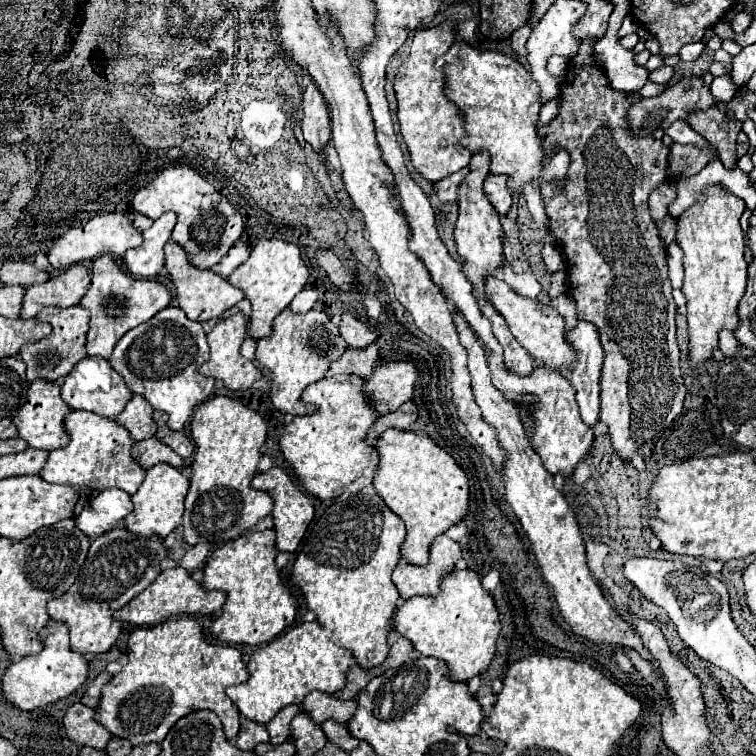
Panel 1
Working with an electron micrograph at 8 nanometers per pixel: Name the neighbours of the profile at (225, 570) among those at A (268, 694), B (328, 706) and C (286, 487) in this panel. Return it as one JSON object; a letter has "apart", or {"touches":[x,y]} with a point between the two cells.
{"A":{"touches":[269,641]},"B":"apart","C":{"touches":[275,539]}}

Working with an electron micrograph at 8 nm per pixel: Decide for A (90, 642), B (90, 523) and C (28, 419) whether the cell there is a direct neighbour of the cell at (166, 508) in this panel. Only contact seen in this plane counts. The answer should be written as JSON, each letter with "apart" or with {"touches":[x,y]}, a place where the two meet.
{"A":{"touches":[140,534]},"B":{"touches":[132,508]},"C":"apart"}

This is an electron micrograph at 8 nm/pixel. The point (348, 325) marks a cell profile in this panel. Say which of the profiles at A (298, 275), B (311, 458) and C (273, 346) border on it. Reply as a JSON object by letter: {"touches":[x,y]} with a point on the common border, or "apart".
{"A":"apart","B":"apart","C":{"touches":[342,336]}}

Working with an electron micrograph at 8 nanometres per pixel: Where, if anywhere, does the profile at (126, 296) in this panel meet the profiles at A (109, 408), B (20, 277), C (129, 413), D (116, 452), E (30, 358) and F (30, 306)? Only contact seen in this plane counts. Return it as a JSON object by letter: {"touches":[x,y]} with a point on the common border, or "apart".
{"A":{"touches":[97,356]},"B":"apart","C":"apart","D":"apart","E":{"touches":[88,326]},"F":{"touches":[88,286]}}

